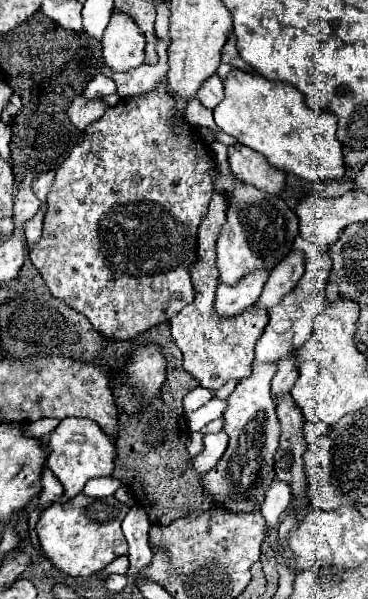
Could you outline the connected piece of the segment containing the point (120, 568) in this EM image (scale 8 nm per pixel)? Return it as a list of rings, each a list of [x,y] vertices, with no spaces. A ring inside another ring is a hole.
[[[118,556],[112,564],[108,564],[108,566],[102,570],[102,576],[106,578],[106,576],[112,574],[112,572],[116,572],[116,574],[126,574],[126,570],[128,570],[128,558],[126,558],[126,556]]]

